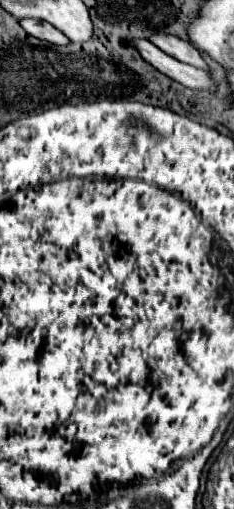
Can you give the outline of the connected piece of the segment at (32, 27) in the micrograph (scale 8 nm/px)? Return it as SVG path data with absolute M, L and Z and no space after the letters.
M19 19L19 25L33 37L39 37L43 41L49 41L49 43L55 43L55 45L67 45L69 39L59 31L55 29L53 25L49 25L47 21L41 21L41 19Z

